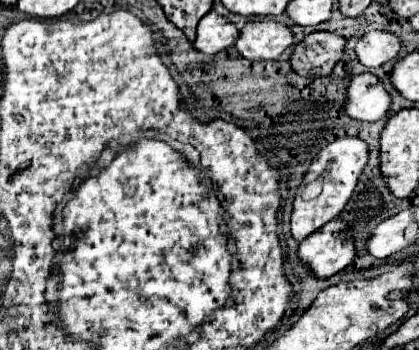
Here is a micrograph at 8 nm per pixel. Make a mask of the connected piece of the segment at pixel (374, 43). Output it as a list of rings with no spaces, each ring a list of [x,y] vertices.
[[[372,30],[372,32],[366,32],[358,40],[354,52],[364,66],[378,68],[394,60],[400,48],[402,48],[402,40],[396,34],[386,32],[386,30]]]

